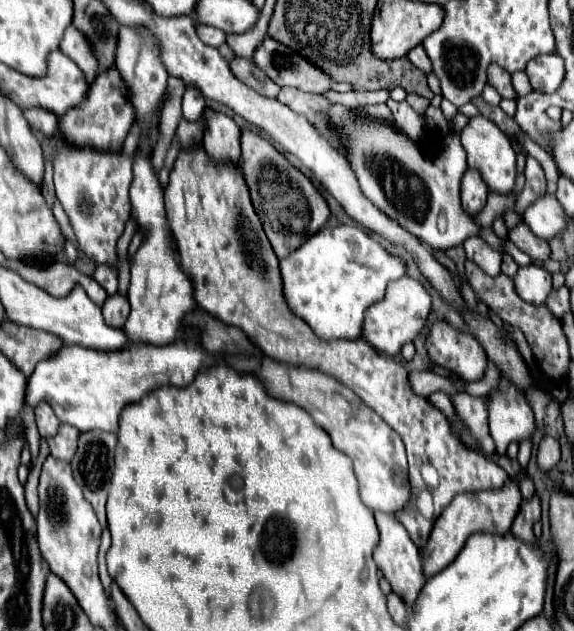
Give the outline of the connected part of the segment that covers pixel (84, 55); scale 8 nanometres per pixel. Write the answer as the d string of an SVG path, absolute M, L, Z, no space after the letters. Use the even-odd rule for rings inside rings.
M70 25L66 29L60 51L66 53L82 69L88 83L94 81L94 77L98 73L98 59L94 57L94 53L90 53L90 45L88 45L86 37L82 37L80 29L76 29L74 25Z

